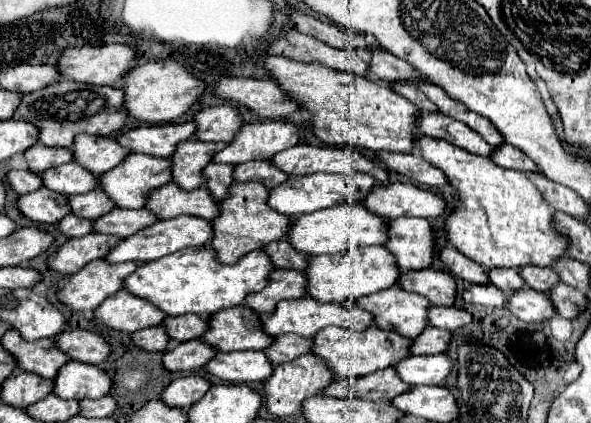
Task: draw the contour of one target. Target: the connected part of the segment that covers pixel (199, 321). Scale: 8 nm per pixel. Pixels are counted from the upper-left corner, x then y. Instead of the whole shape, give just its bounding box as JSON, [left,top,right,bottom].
[162,315,208,341]

